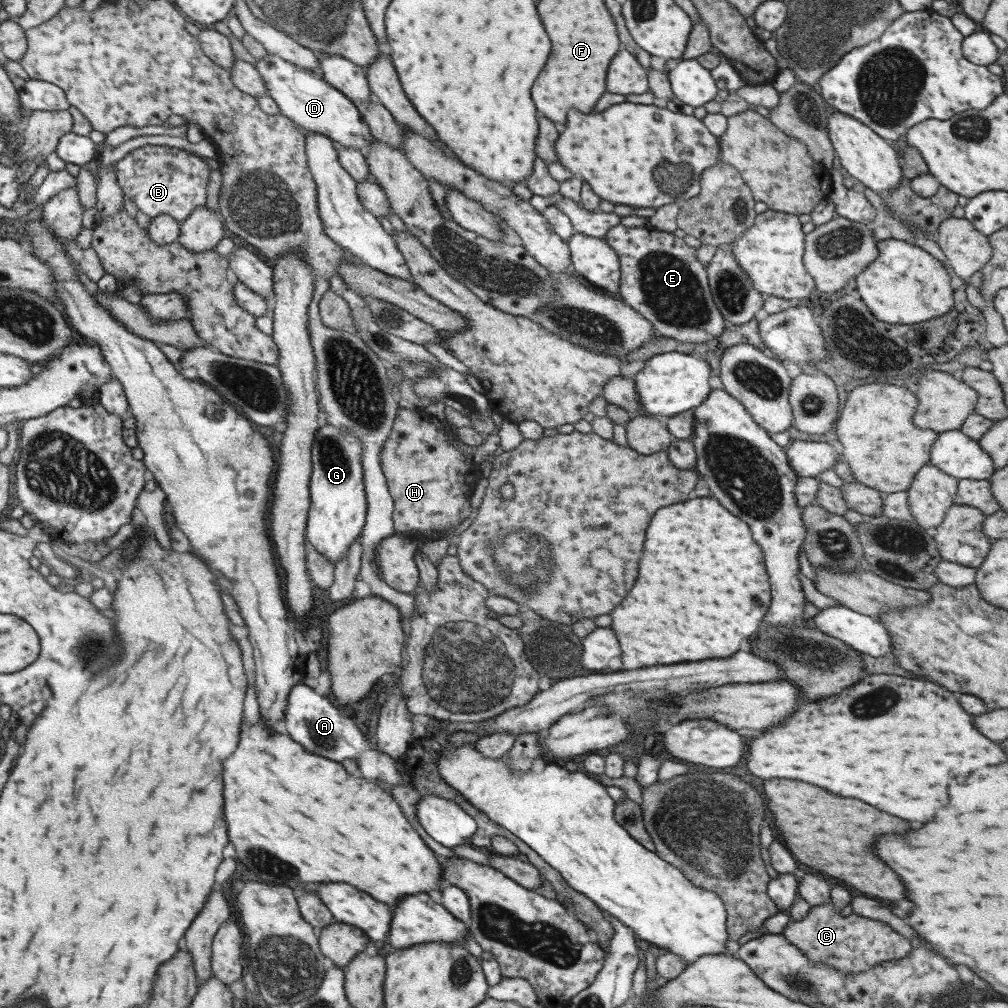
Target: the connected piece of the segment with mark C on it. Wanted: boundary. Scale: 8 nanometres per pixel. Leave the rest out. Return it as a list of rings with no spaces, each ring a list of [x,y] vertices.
[[[831,900],[810,907],[801,920],[788,920],[780,934],[811,962],[825,962],[843,974],[859,974],[882,962],[905,958],[909,952],[909,942],[890,926],[853,913],[843,917]]]

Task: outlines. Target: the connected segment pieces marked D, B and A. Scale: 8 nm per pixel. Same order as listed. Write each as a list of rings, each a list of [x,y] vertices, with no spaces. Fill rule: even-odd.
[[[271,53],[257,59],[253,66],[267,87],[267,95],[276,102],[280,114],[292,120],[292,124],[300,126],[307,132],[322,134],[343,146],[357,149],[365,156],[374,138],[369,133],[367,124],[363,122],[362,114],[342,92],[327,84],[320,72],[305,70]]]
[[[144,145],[125,154],[114,162],[115,182],[122,190],[124,198],[133,201],[139,212],[153,218],[158,214],[169,214],[182,221],[198,206],[205,206],[205,186],[209,180],[209,166],[193,153],[164,145]]]
[[[297,683],[294,687],[289,689],[287,702],[284,708],[283,728],[287,730],[288,737],[291,738],[291,740],[298,742],[311,754],[317,754],[333,761],[337,760],[338,763],[339,760],[343,760],[343,758],[349,758],[349,760],[355,761],[356,765],[359,767],[361,778],[364,778],[365,780],[371,780],[371,778],[373,778],[373,782],[375,782],[375,780],[381,780],[383,783],[380,787],[384,791],[389,792],[389,794],[390,788],[395,785],[407,783],[412,786],[410,775],[407,770],[399,775],[399,771],[395,769],[395,759],[379,752],[377,747],[373,745],[373,742],[366,738],[364,730],[361,732],[357,724],[353,724],[353,722],[351,722],[346,715],[343,715],[337,707],[333,706],[326,697],[316,694],[315,691],[306,684]]]

